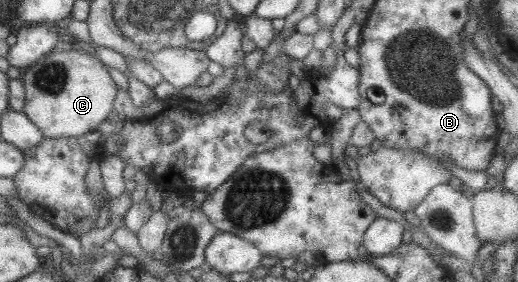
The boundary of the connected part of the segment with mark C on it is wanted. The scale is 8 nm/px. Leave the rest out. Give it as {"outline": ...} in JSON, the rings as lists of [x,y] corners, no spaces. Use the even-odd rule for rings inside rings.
{"outline":[[[80,48],[77,51],[53,51],[42,56],[32,66],[22,70],[20,79],[24,86],[26,99],[22,112],[41,130],[45,138],[78,138],[85,133],[95,131],[111,113],[114,99],[119,91],[105,64],[99,60],[97,55],[91,56],[82,52]]]}

